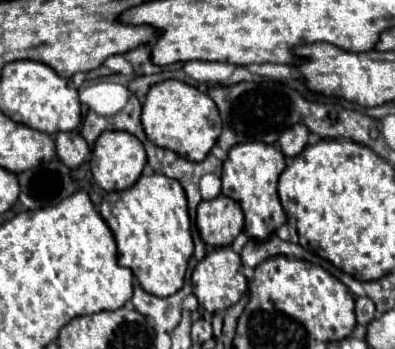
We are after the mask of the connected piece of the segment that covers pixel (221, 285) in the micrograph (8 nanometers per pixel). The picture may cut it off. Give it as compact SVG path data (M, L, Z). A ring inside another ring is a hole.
M222 246L222 248L214 248L204 260L198 262L198 266L192 272L192 292L198 298L200 306L208 312L222 312L228 310L230 306L234 306L242 294L246 292L246 276L242 274L242 262L240 256L230 248L230 246Z

